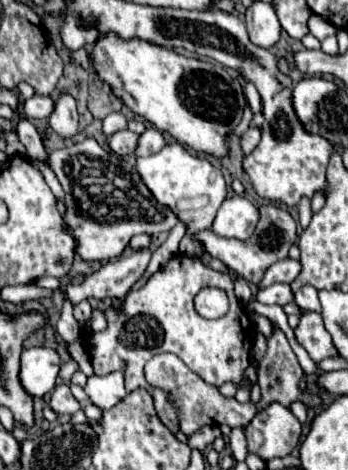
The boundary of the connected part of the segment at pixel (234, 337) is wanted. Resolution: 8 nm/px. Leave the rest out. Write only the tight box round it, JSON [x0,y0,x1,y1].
[89,254,253,432]

